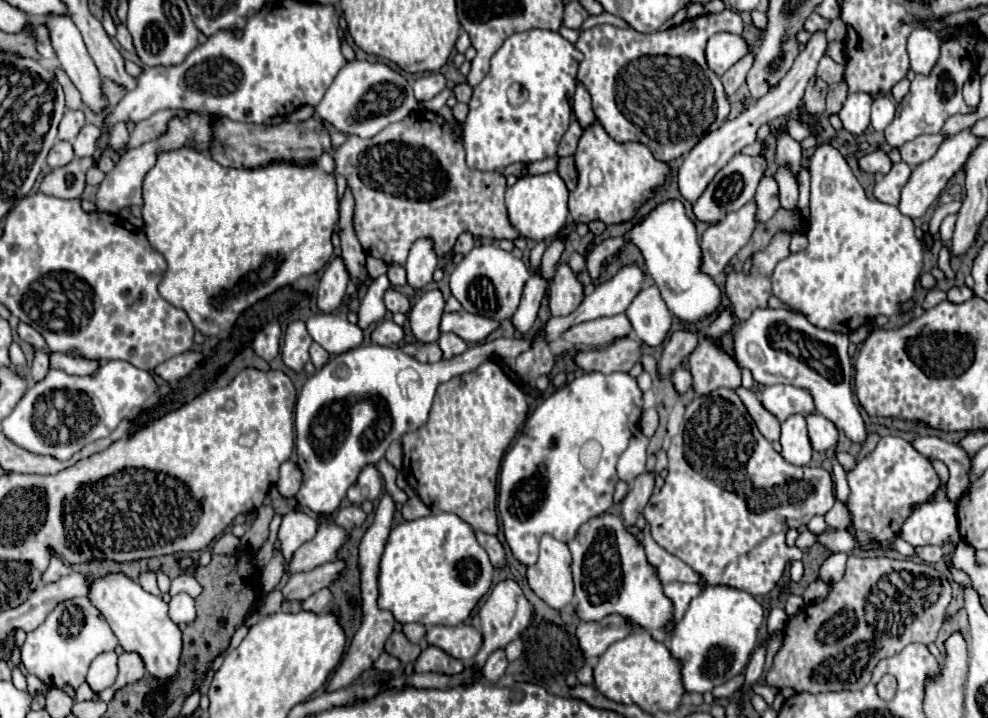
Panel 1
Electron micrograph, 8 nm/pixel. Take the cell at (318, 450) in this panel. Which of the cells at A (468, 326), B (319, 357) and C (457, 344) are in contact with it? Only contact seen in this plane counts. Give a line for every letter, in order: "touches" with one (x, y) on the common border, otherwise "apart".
A: touches (476, 343)
B: touches (324, 364)
C: touches (458, 354)

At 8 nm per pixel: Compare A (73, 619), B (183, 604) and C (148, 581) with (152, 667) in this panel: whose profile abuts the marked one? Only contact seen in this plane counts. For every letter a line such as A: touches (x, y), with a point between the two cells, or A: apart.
A: touches (105, 620)
B: touches (170, 618)
C: touches (148, 591)

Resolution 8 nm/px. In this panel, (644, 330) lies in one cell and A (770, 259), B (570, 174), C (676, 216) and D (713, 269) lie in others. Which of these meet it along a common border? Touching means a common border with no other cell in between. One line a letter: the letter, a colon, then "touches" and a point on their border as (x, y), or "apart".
A: apart
B: apart
C: touches (662, 297)
D: apart

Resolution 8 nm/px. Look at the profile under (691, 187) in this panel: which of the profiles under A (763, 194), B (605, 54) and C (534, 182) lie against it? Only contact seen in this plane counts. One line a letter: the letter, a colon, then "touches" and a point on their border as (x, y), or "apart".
A: apart
B: touches (703, 136)
C: apart

